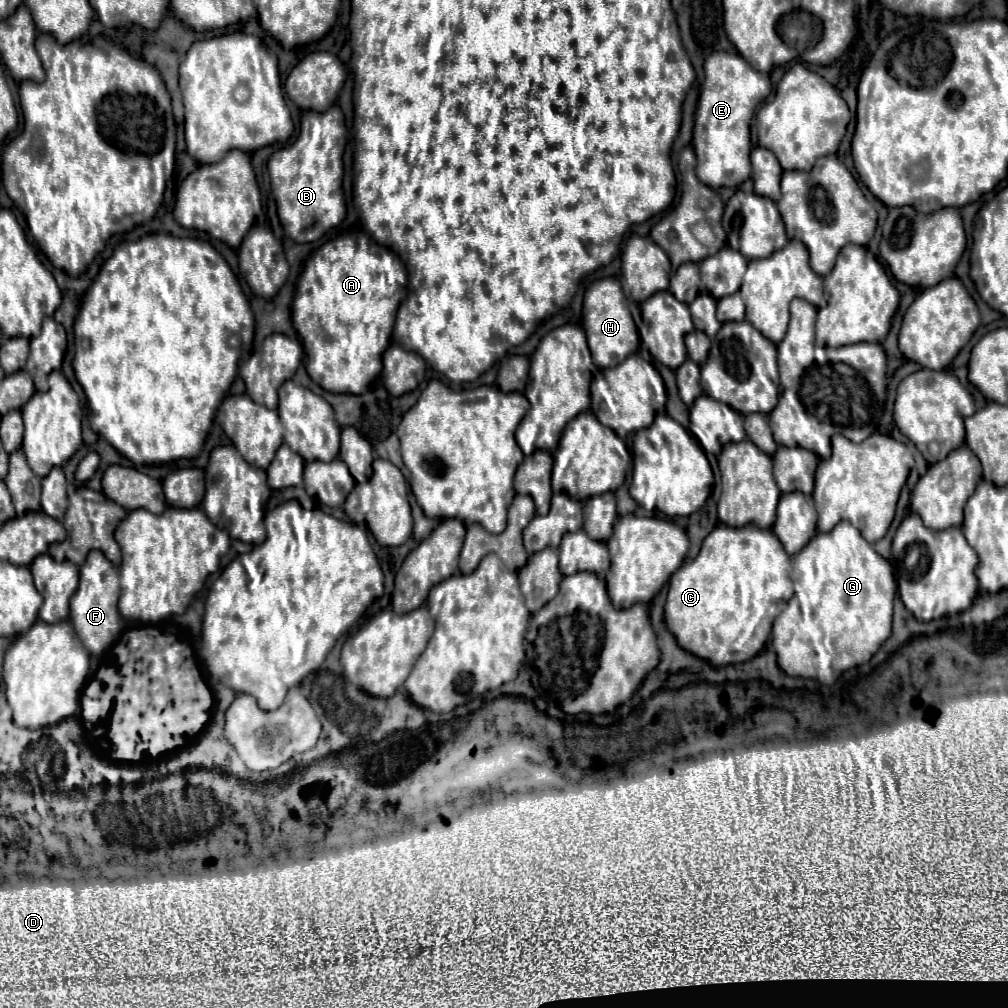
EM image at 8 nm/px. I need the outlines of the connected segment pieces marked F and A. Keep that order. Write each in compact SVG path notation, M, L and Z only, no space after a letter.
M92 550L86 562L80 566L80 582L76 592L70 598L70 620L80 636L84 648L98 656L102 654L122 632L122 616L118 612L120 598L120 574L118 568L106 560L100 550Z
M340 236L318 248L304 266L292 304L292 322L308 354L306 372L328 392L362 394L376 383L382 372L382 356L391 342L396 310L408 294L408 272L404 262L370 237L365 236L365 239L367 242L369 239L368 244L362 242L360 246L358 238Z

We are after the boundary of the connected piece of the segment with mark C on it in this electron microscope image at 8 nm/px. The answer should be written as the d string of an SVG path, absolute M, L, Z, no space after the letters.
M720 524L720 526L716 526L706 538L704 538L704 542L702 542L702 548L700 548L700 554L692 560L692 562L686 562L684 566L680 566L674 574L672 574L672 578L670 578L670 590L668 590L668 600L666 600L666 608L664 608L664 622L666 622L666 626L668 626L668 630L676 636L676 640L678 640L678 644L686 650L686 652L690 652L690 654L694 654L694 656L698 656L698 658L702 658L702 660L710 660L710 664L712 666L728 666L728 664L740 664L746 662L746 660L750 660L752 656L757 656L764 650L772 650L776 654L776 650L774 650L774 646L772 646L772 630L774 630L774 624L776 624L776 618L780 616L780 612L786 608L786 604L792 600L792 598L796 598L796 588L794 588L794 580L790 580L790 556L784 552L784 548L782 548L782 544L780 544L780 540L776 540L776 534L772 532L772 530L760 530L760 528L756 528L756 526L744 526L744 528L730 528L730 526L726 526L726 524Z

